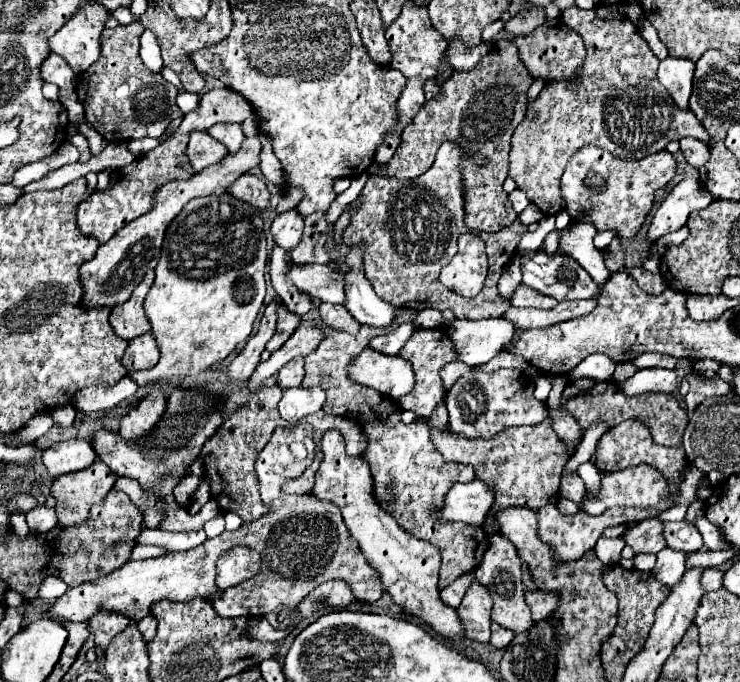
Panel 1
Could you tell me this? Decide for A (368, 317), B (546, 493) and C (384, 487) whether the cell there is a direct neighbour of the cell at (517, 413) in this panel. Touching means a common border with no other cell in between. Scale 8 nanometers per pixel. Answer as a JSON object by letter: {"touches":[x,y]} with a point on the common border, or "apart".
{"A":"apart","B":{"touches":[496,433]},"C":{"touches":[448,414]}}

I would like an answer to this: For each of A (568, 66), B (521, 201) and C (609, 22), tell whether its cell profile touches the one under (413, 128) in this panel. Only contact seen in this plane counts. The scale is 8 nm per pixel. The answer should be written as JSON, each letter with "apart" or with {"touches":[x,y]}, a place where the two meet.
{"A":{"touches":[521,60]},"B":{"touches":[511,205]},"C":{"touches":[511,138]}}

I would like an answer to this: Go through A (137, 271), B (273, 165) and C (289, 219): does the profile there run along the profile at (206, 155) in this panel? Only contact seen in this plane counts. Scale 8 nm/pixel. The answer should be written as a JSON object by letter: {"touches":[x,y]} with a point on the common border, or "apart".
{"A":{"touches":[213,164]},"B":"apart","C":"apart"}

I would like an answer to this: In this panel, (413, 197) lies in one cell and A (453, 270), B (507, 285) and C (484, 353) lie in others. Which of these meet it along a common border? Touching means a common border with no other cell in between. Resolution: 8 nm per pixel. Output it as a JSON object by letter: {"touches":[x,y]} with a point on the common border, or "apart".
{"A":{"touches":[451,260]},"B":{"touches":[499,278]},"C":{"touches":[479,319]}}

